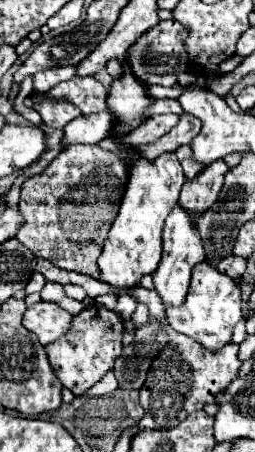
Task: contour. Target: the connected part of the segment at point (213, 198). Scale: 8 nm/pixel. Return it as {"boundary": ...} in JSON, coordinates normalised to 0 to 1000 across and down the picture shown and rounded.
{"boundary":[[[851,354],[827,367],[812,367],[765,398],[733,398],[710,420],[702,456],[718,456],[741,473],[765,473],[773,487],[780,473],[820,465],[851,447],[890,376],[898,372],[882,367],[882,358]]]}

